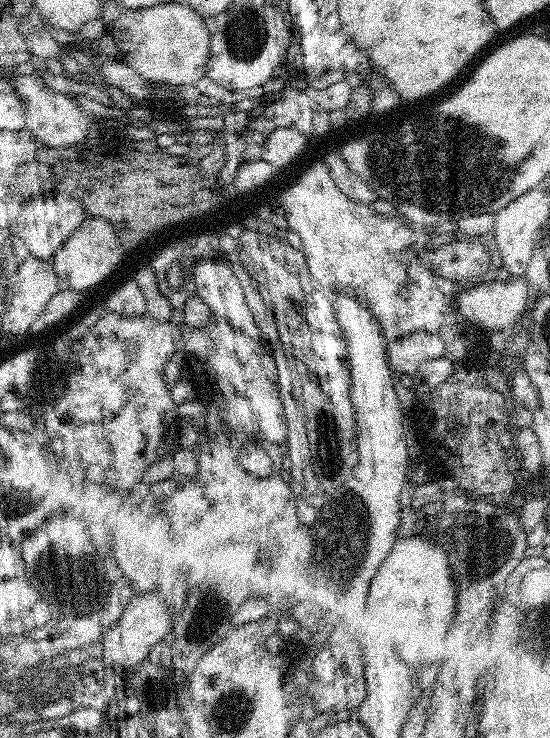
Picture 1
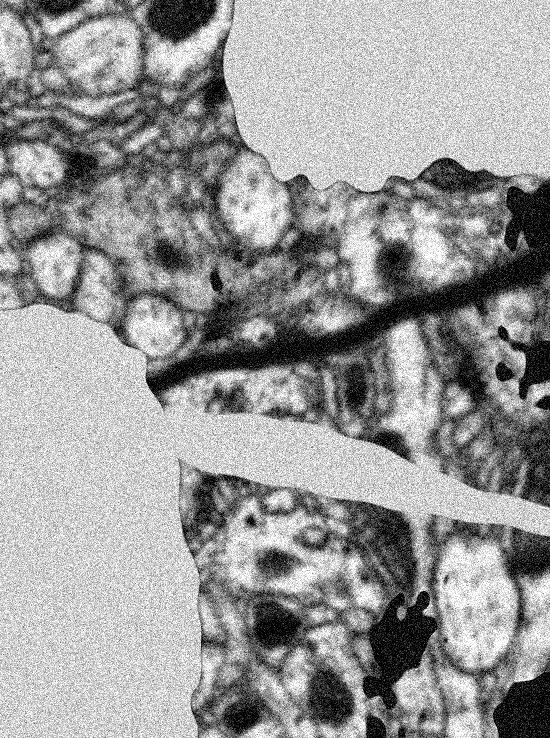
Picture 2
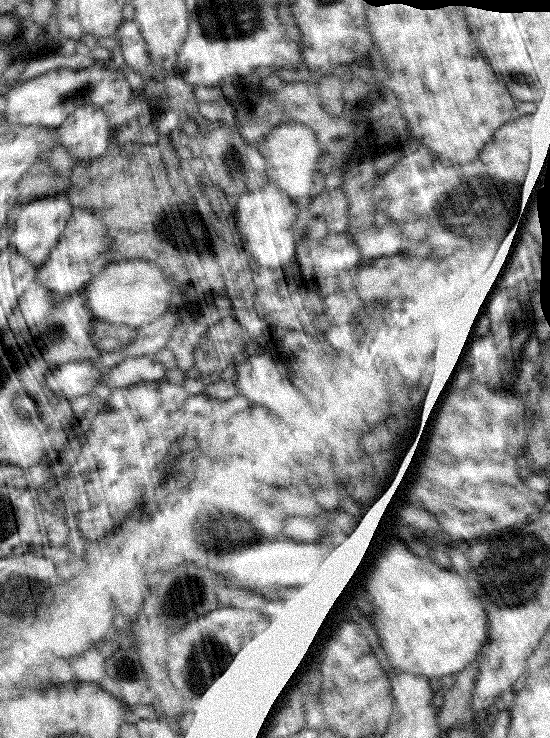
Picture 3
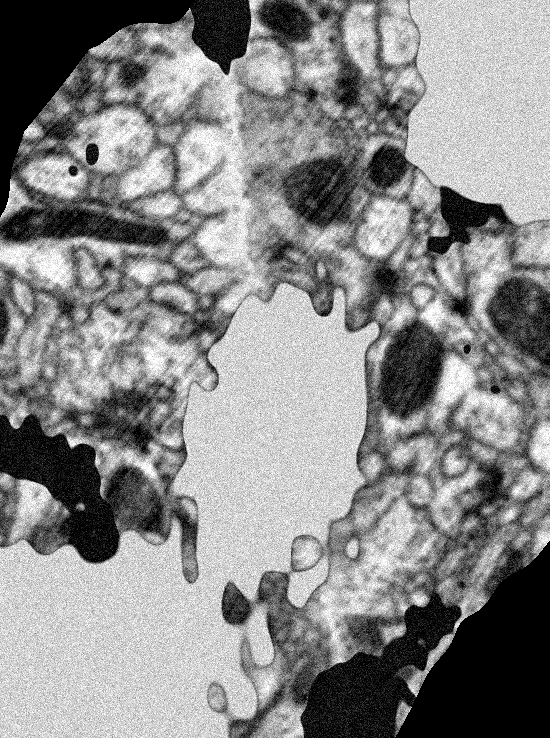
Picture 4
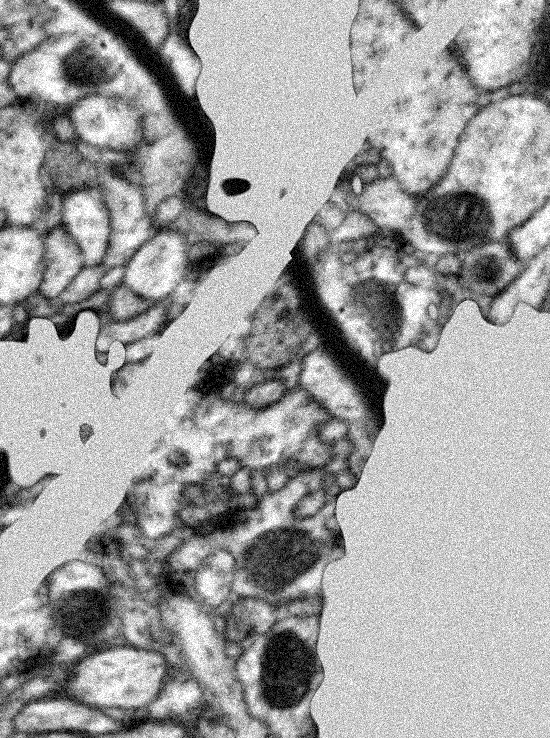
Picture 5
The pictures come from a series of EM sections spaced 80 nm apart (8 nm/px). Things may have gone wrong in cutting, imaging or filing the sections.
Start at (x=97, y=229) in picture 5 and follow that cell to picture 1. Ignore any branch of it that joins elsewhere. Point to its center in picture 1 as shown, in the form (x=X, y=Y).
(x=45, y=222)

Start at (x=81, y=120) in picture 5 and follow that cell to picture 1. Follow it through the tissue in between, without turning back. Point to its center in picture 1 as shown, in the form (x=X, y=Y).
(x=53, y=117)

